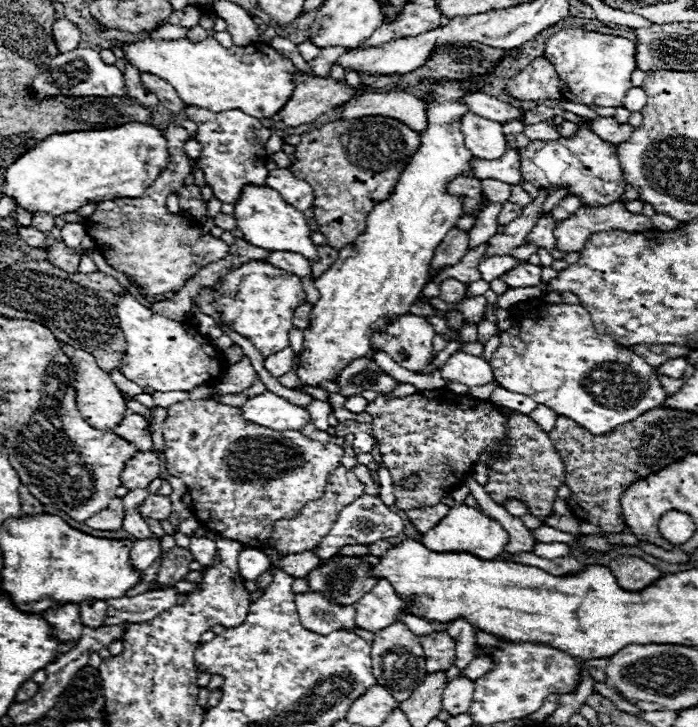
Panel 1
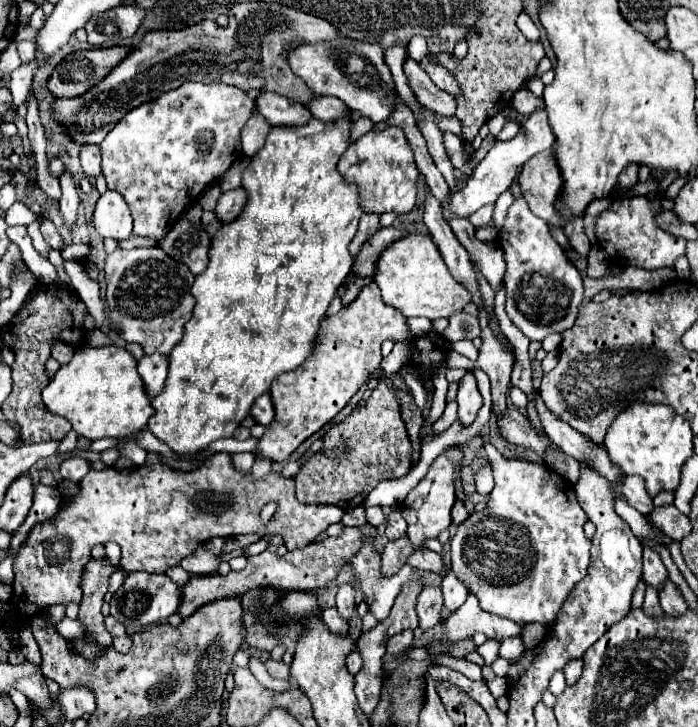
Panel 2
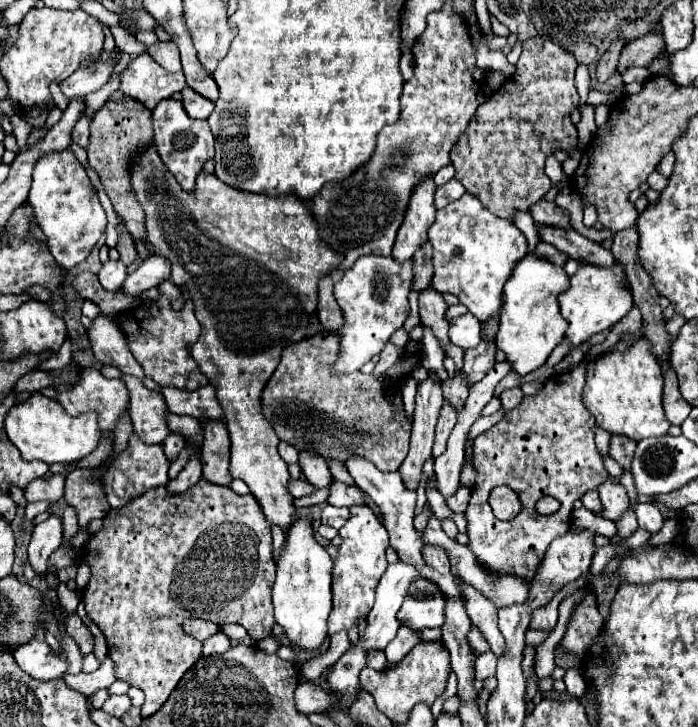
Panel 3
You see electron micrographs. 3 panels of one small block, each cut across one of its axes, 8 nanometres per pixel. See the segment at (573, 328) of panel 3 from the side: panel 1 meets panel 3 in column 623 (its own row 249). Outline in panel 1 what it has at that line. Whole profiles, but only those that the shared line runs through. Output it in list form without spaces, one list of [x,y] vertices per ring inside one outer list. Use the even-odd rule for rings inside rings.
[[[246,186],[234,208],[236,208],[234,218],[238,222],[238,228],[244,232],[246,242],[250,242],[254,246],[260,246],[260,248],[266,248],[266,250],[272,250],[272,252],[276,252],[276,250],[296,252],[296,254],[302,254],[304,258],[308,258],[310,262],[316,262],[320,258],[318,248],[310,238],[312,230],[306,222],[306,216],[300,210],[292,208],[272,188],[268,188],[268,186],[264,186],[264,188]]]

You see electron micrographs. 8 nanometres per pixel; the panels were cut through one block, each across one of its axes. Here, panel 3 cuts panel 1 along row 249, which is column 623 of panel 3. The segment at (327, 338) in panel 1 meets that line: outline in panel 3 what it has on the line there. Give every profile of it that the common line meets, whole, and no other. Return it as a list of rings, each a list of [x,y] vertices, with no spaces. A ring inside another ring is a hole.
[[[644,338],[632,346],[618,344],[588,362],[586,386],[582,390],[584,404],[596,418],[596,424],[614,436],[626,436],[630,440],[666,436],[670,422],[664,416],[662,396],[664,376]]]

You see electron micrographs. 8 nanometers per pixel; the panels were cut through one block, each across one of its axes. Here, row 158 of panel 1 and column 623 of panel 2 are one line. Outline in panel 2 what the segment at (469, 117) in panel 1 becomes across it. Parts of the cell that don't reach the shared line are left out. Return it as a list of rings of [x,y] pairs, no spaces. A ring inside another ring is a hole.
[[[626,476],[618,488],[618,492],[628,500],[630,506],[634,506],[642,514],[650,514],[654,510],[652,496],[646,492],[646,486],[642,484],[642,478],[638,476]]]

